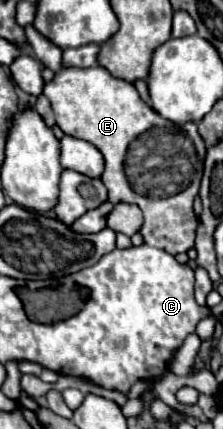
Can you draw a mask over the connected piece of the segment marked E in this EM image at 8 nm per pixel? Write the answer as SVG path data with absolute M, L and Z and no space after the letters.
M102 66L62 68L60 72L54 74L54 78L48 84L44 84L44 96L50 100L56 116L56 124L62 128L64 134L86 140L102 152L106 160L102 182L108 188L108 200L112 204L130 202L140 206L140 210L144 212L144 224L140 228L144 242L148 246L162 248L168 254L188 252L190 248L194 248L198 218L194 214L192 200L200 188L200 178L202 178L204 158L206 158L206 148L204 142L200 140L196 124L188 122L180 126L162 118L140 98L134 84L114 78Z

